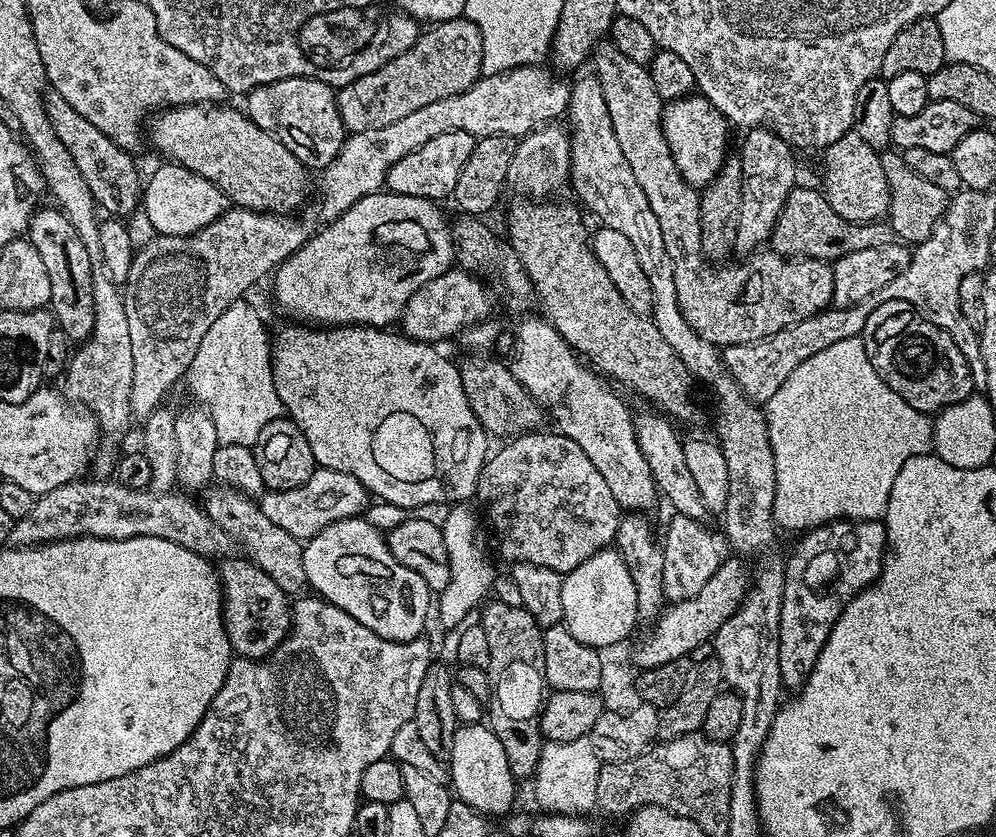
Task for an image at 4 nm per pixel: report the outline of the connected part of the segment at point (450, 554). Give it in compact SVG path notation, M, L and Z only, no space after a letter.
M468 502L451 505L445 511L448 513L440 524L442 542L446 542L446 558L450 560L450 582L446 582L446 590L438 594L440 624L444 628L459 629L469 619L467 616L471 614L472 608L479 609L489 599L492 583L498 575L498 569L488 557L488 544L484 541L483 530L480 529L481 517L476 517L472 506Z

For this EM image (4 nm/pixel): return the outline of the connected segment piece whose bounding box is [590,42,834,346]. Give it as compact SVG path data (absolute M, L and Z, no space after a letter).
M611 42L597 44L595 52L590 57L590 64L596 67L594 75L602 86L606 110L610 110L614 138L618 138L618 146L622 146L622 154L626 154L626 162L630 162L630 170L634 170L634 178L638 178L638 186L642 186L642 194L646 194L650 210L654 210L654 218L658 218L658 227L662 229L662 242L666 245L666 254L670 254L674 270L674 290L678 306L689 326L702 338L706 338L706 342L717 346L745 344L766 338L811 316L818 316L829 307L834 294L834 274L832 264L827 260L789 258L771 250L757 250L751 253L750 258L744 258L741 264L711 268L713 265L705 259L702 250L701 193L693 185L686 183L678 168L674 166L670 146L666 142L660 121L660 117L664 114L665 101L660 99L658 90L651 81L649 69L626 58L626 54L622 54L622 50L615 48Z

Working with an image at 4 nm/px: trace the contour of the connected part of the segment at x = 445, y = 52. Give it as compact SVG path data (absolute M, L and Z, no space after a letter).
M467 18L441 20L433 23L429 30L421 31L410 50L398 54L386 66L374 70L374 74L362 74L354 82L336 92L338 114L342 118L345 129L349 133L362 130L379 130L381 126L390 126L390 122L398 122L398 118L406 118L406 114L414 114L414 110L422 110L422 106L430 106L430 102L439 102L442 98L454 98L454 94L462 94L462 90L470 90L482 73L482 34L478 26Z

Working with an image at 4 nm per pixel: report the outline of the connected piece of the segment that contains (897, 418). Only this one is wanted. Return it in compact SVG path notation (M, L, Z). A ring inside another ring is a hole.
M860 336L842 338L814 358L806 358L766 405L770 446L774 450L774 510L777 529L807 530L832 520L880 520L890 502L890 486L902 470L906 458L926 456L933 451L933 421L929 413L914 410L906 398L894 394L890 386L870 366L866 346Z

